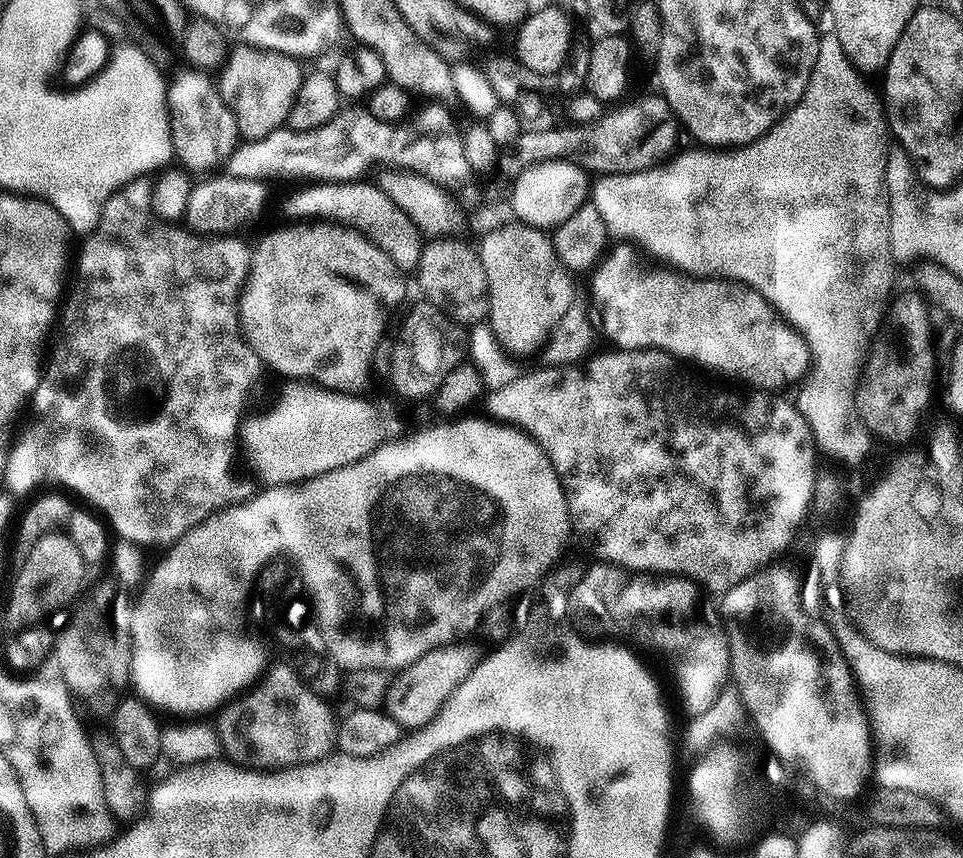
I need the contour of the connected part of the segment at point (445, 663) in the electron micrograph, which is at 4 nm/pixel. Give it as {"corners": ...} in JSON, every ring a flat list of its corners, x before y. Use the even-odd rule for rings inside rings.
{"corners":[[464,642,430,650,422,654,418,662,399,669,391,677,388,696,382,705,383,711,387,712,394,722,398,722,401,729,424,728,440,713,442,706,454,694,454,690,472,673,473,667,472,652]]}

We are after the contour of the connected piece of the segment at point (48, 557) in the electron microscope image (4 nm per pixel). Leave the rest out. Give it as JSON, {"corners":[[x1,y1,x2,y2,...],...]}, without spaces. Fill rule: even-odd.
{"corners":[[51,532,38,538,26,562,14,572,16,577,12,580,12,593,8,596,8,609,4,612,4,620,9,624,9,629,31,628,47,621,47,616,58,611,63,604,71,605,81,595,84,571,86,565,82,554,70,537,63,532]]}

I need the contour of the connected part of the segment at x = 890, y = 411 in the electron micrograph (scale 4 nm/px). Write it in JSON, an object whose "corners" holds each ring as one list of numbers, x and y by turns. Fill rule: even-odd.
{"corners":[[920,294,899,296,891,301,890,311,886,316,886,328,889,328,889,332,881,331,873,340,868,349,868,358,864,361,860,386,856,389,856,409,862,422,877,441,885,440,888,444,904,444,915,438,916,431,932,404,932,387,936,384,936,358,932,354,930,338,932,324,928,321,929,305]]}

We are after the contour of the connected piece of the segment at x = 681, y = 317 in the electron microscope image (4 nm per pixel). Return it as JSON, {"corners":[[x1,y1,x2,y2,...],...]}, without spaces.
{"corners":[[620,242,615,245,617,248,607,253,596,264,592,276,592,296,596,299,596,308,600,311,600,324,604,327,604,332,613,340,617,349,622,348,656,348,659,352,666,352,669,356,677,361,689,360,692,364,697,364,700,368,709,368,712,372,717,372,720,376,725,376,728,380,737,380,740,384,748,384,749,389,759,390,762,392,779,393,780,388,788,388,799,385,804,377,808,375,810,367,810,357,808,347,803,336,788,323,787,320,781,318,776,309,766,302,766,298,759,296,752,288,745,288,744,285,735,283,731,280,721,280,719,278,697,278,687,275,679,270,673,270,668,266,656,266,660,268,647,268,640,261,641,253,637,251,631,243]]}

